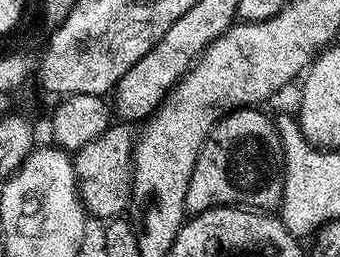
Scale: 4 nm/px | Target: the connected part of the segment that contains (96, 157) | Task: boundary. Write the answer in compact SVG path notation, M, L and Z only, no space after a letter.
M128 122L113 123L94 142L82 146L75 153L76 178L80 186L80 200L89 217L97 216L100 222L120 218L129 211L132 198L132 153L134 128Z

